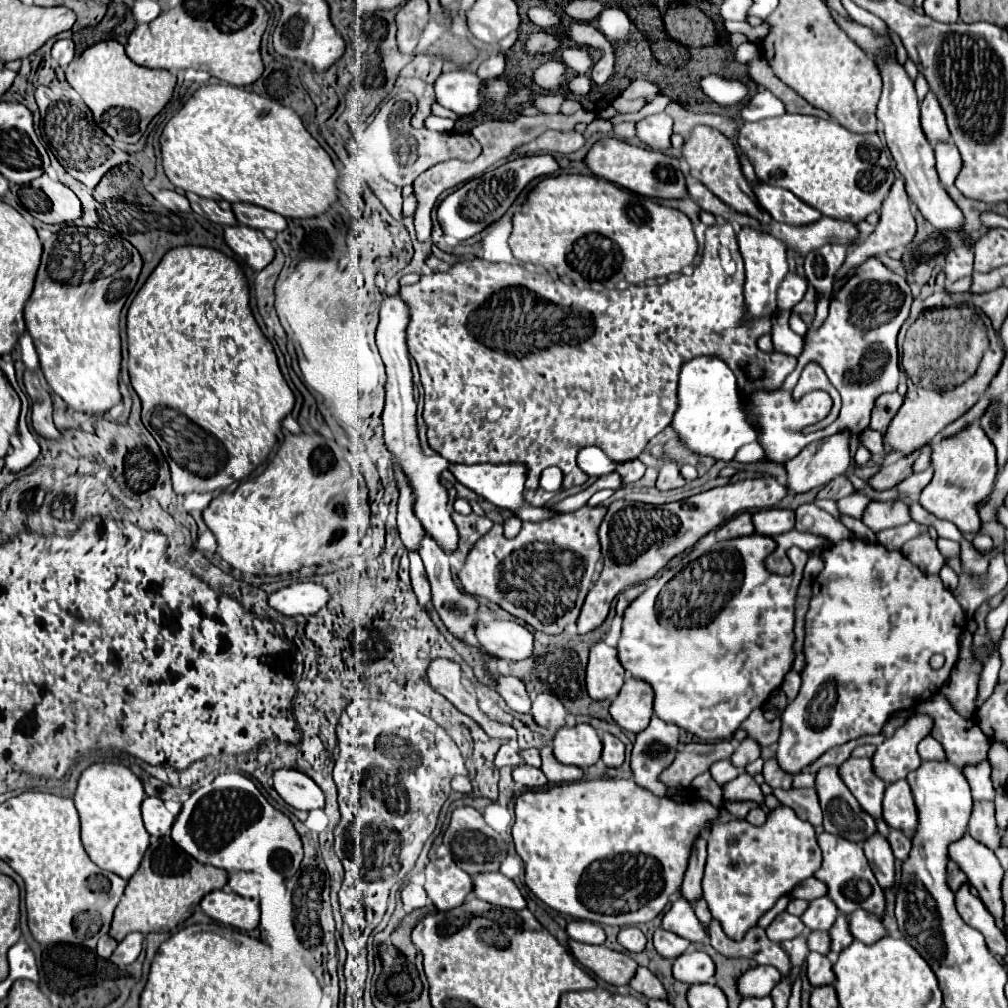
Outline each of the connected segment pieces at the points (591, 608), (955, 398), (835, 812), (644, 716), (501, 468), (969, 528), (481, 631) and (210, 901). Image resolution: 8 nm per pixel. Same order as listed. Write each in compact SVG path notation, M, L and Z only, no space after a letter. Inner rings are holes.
M773 476L747 478L733 484L717 486L679 502L669 504L643 504L631 500L615 500L599 526L599 540L603 552L603 572L589 590L581 614L577 620L577 632L587 634L599 628L607 614L613 598L625 588L653 578L673 556L689 550L707 532L719 528L723 522L745 510L773 508L787 494L787 486L779 484Z
M985 318L985 326L987 326L987 332L989 332L989 350L985 352L977 372L967 378L961 386L953 388L953 390L925 390L925 388L919 388L915 386L913 382L909 382L909 390L905 394L905 400L903 400L903 406L899 408L899 412L895 414L895 418L891 420L883 440L885 444L891 448L893 454L897 456L909 456L921 448L925 448L937 434L943 432L943 428L947 424L951 424L953 420L957 420L959 416L963 416L969 408L973 408L981 396L981 392L989 386L991 378L997 374L999 366L1001 366L1001 360L1003 360L1003 348L1001 348L1001 340L999 336L995 334L995 330L991 328L989 320Z
M823 766L817 770L815 776L817 776L817 794L821 800L821 808L823 808L825 832L837 834L857 844L863 844L867 838L871 838L877 832L875 820L867 812L861 812L861 806L857 804L857 800L853 800L853 794L849 792L849 788L841 784L841 778L837 776L837 766Z
M629 676L617 698L611 702L609 714L623 730L637 734L653 716L653 698L653 688L645 680Z
M451 464L449 470L453 472L453 476L467 486L469 490L473 490L475 494L479 494L481 498L485 498L487 502L495 504L497 508L509 508L515 512L515 516L519 516L523 522L543 522L543 520L551 520L553 516L557 516L557 510L551 508L531 508L531 504L525 504L522 500L524 492L524 482L527 476L527 467L525 464L475 464L475 466L465 466L465 464Z
M979 422L967 424L955 436L943 438L939 444L931 444L933 480L921 490L919 504L937 518L953 522L961 532L975 534L981 526L975 504L983 500L997 478L995 448L987 434L979 428Z
M477 622L479 648L503 660L527 660L533 656L533 634L517 622Z
M209 892L201 900L201 908L213 920L239 930L253 930L259 926L259 902L251 898L241 898L235 892Z

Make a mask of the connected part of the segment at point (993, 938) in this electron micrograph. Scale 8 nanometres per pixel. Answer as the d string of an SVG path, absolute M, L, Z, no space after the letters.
M969 882L963 884L955 892L955 904L957 904L957 912L961 914L961 918L985 936L985 942L987 942L989 950L997 956L1005 956L1007 954L1007 942L1001 936L1001 930L995 922L995 916L991 912L987 912L985 904L977 896L971 894L971 884Z

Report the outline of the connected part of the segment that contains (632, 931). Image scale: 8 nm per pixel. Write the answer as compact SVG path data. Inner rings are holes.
M627 926L627 928L621 928L619 936L617 936L619 944L631 952L641 952L641 948L645 948L645 934L637 928L637 926Z

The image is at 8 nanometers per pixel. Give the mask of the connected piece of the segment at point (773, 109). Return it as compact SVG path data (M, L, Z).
M759 88L757 94L753 98L749 98L749 102L745 106L763 106L763 112L769 112L767 116L781 116L785 114L785 106L781 100L777 100L769 90Z

